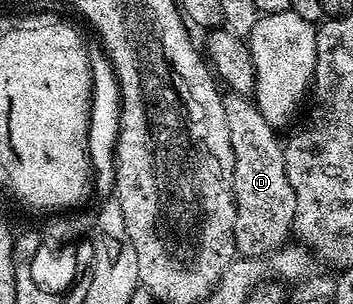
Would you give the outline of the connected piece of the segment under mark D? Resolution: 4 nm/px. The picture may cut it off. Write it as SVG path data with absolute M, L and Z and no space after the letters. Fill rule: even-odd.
M226 94L224 117L235 159L233 196L236 217L233 236L236 249L242 258L269 255L288 242L295 215L295 193L287 181L284 148L275 137L276 130L257 111L256 104L250 98Z

